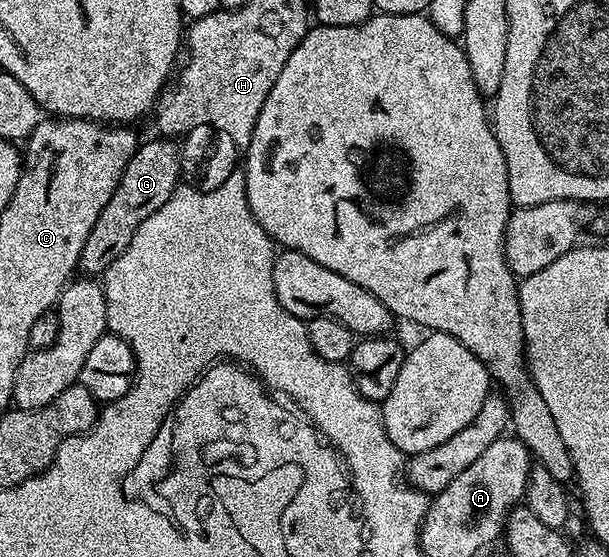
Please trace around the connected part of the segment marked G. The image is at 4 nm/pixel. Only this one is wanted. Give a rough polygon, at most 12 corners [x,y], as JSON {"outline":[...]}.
{"outline":[[137,148],[78,266],[102,275],[181,184],[182,149]]}

